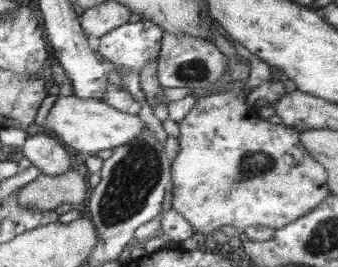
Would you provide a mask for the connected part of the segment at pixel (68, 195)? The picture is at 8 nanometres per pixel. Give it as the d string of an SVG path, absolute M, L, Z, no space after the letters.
M69 169L61 176L38 175L16 192L16 200L21 208L53 211L61 204L80 207L89 192L87 178L85 180L79 172Z

